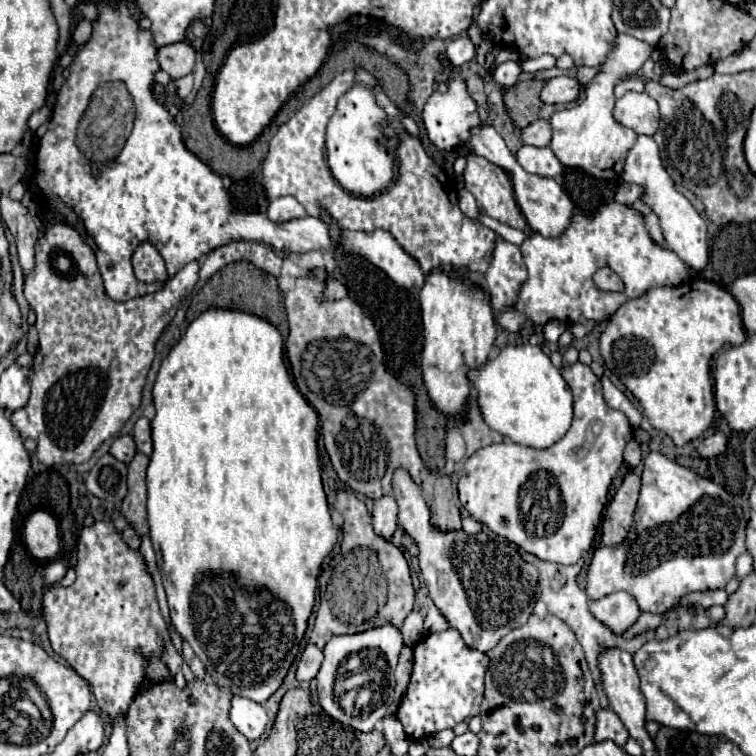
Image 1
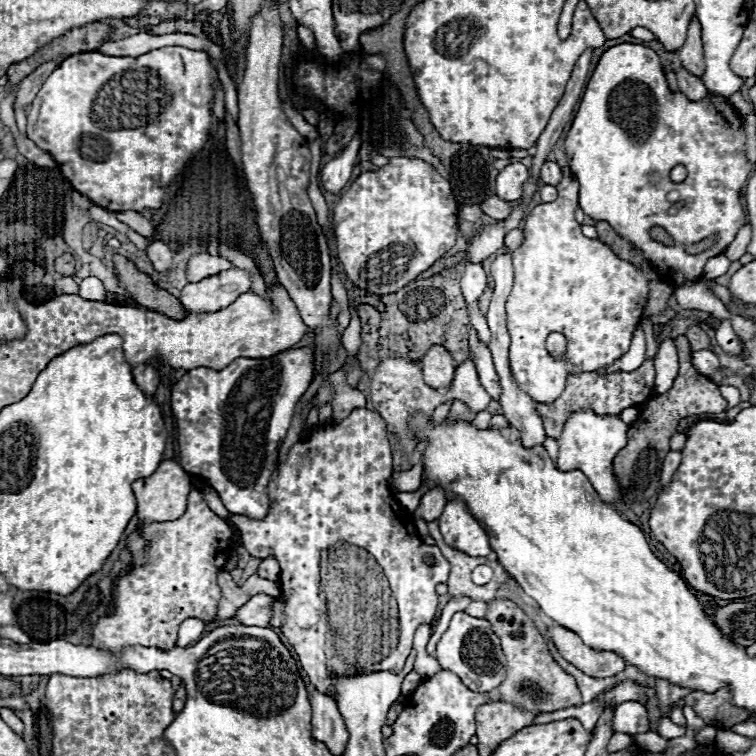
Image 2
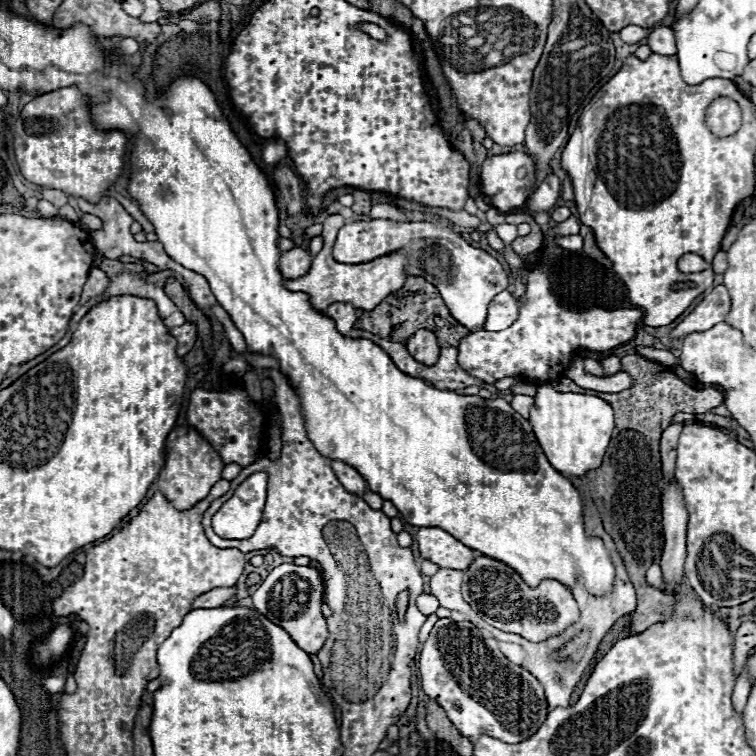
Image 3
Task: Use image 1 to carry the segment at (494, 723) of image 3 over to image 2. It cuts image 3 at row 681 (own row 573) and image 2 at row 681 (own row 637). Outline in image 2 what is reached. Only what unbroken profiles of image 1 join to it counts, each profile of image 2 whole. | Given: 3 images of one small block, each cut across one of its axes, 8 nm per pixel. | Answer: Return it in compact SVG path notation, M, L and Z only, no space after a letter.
M456 612L452 616L448 630L442 634L436 646L436 658L442 668L448 668L448 672L460 676L460 680L472 692L492 692L506 680L508 668L498 636L492 632L488 620L468 616L466 612Z

